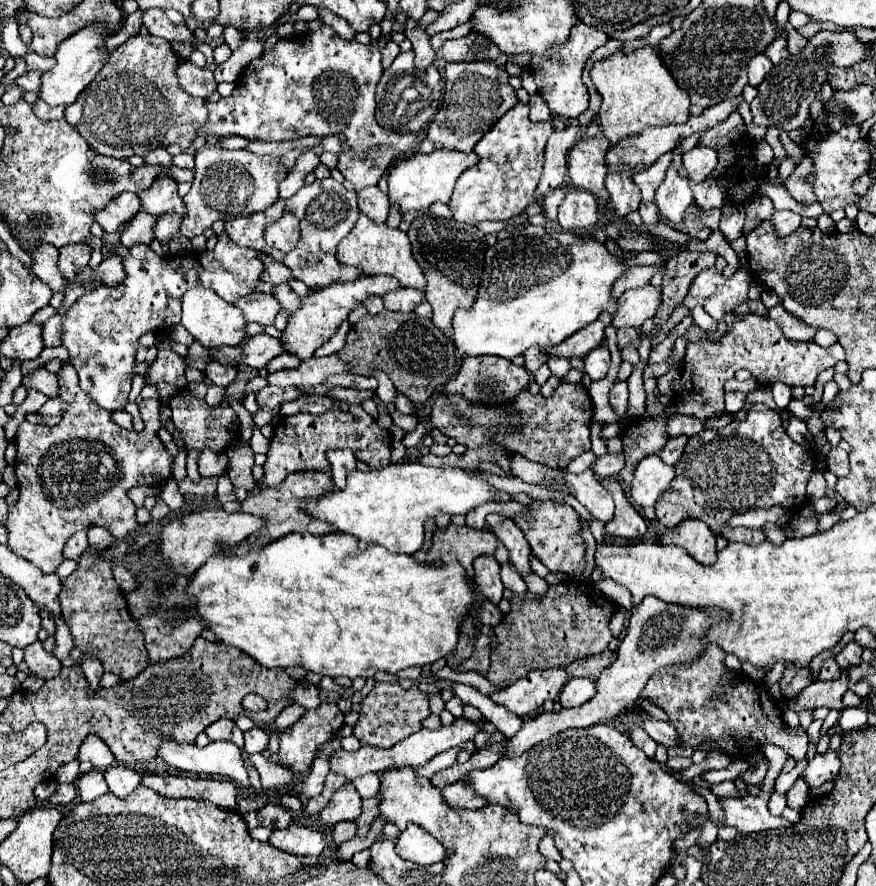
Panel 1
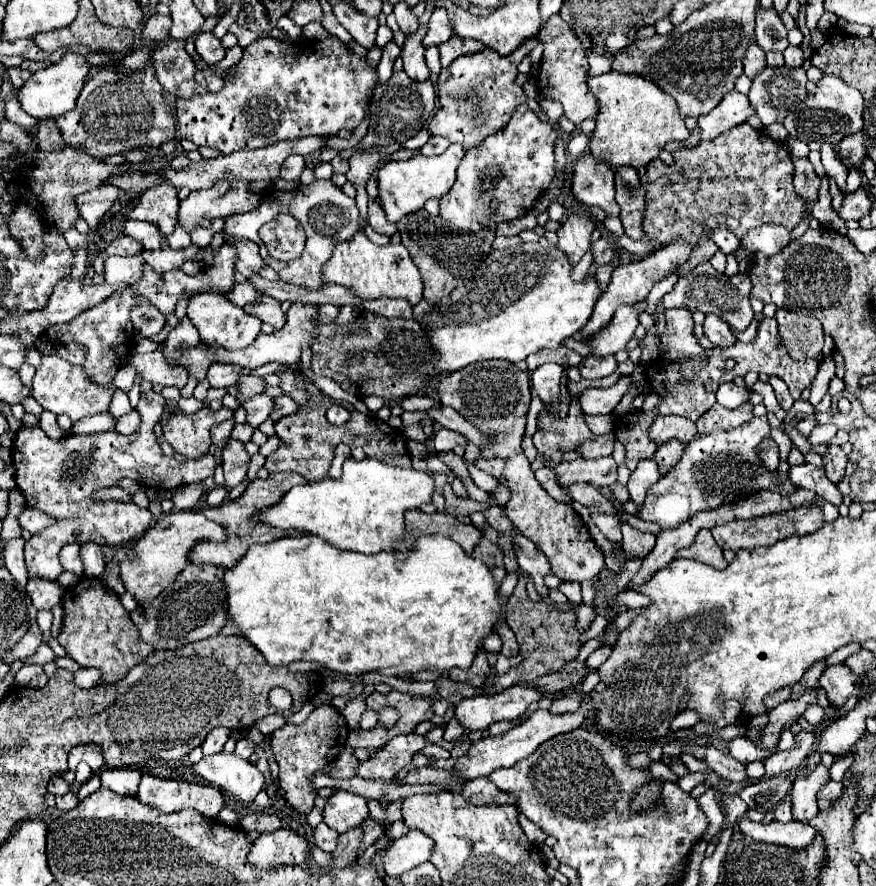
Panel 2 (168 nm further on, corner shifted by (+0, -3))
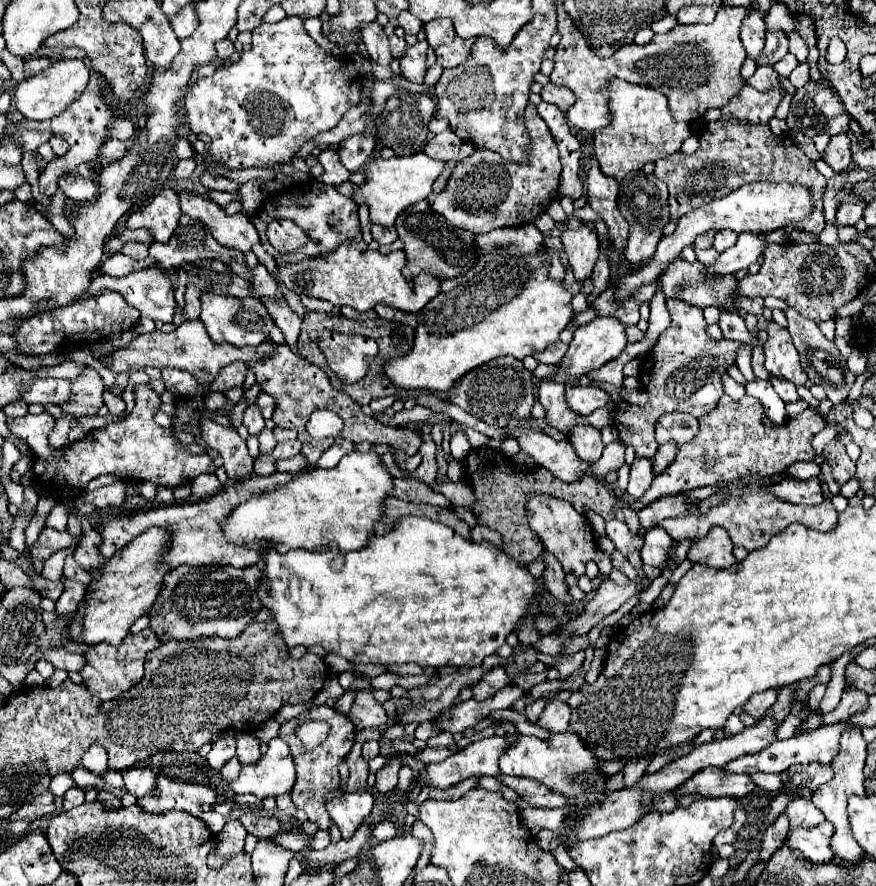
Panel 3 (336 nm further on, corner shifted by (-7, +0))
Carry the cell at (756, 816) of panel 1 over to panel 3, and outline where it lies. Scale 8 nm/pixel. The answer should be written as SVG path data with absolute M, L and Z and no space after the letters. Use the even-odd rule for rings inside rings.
M826 821L814 829L792 829L786 835L786 841L792 849L802 851L806 859L814 863L826 863L834 859L834 853L830 849L832 833L834 833L832 823Z

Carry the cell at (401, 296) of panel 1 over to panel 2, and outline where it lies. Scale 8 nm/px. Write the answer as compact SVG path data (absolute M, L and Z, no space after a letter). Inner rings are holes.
M379 298L379 300L369 300L363 304L365 310L371 310L381 316L395 316L395 318L413 318L411 304L405 298Z

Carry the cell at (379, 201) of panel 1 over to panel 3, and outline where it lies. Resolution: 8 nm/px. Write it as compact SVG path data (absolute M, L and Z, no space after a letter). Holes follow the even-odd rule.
M372 225L372 237L374 241L378 241L380 245L388 245L394 243L398 239L398 233L394 227L380 227L380 225Z

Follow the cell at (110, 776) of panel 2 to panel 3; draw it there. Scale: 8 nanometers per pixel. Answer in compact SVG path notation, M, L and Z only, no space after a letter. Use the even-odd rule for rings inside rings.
M128 769L122 775L124 775L124 785L128 793L136 797L144 797L152 793L156 787L156 773L152 769Z

